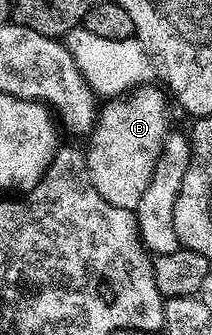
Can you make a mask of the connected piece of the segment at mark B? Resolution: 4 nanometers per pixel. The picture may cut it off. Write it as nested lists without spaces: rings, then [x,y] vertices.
[[[145,85],[129,96],[110,100],[100,108],[86,150],[86,171],[97,192],[114,207],[134,212],[150,184],[154,165],[169,131],[165,113],[166,94]]]

